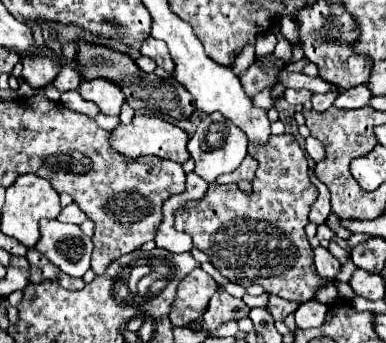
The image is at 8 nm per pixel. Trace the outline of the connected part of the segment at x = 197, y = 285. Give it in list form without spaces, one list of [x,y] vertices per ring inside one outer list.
[[[200,267],[188,273],[178,285],[178,293],[170,311],[172,325],[186,327],[188,323],[200,319],[216,289],[218,289],[218,283]]]

